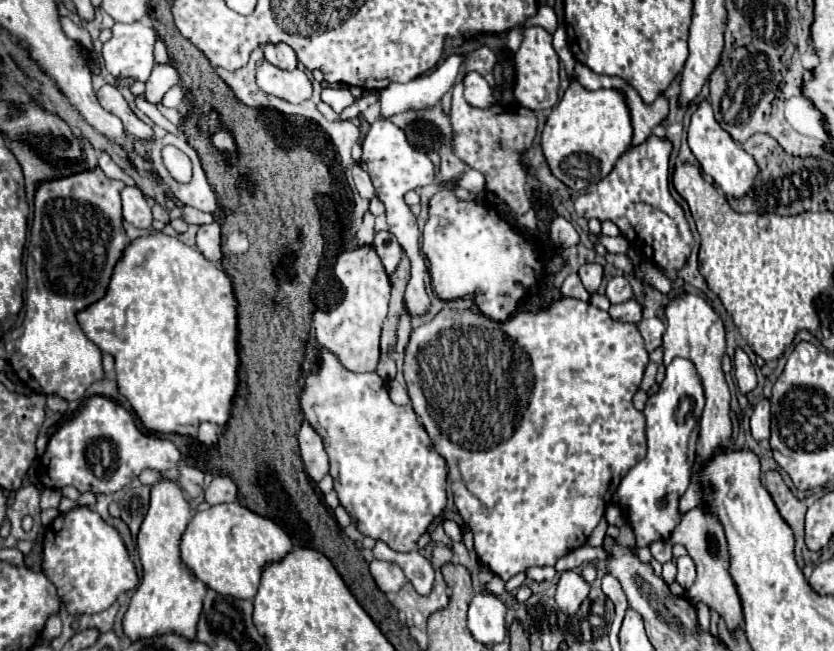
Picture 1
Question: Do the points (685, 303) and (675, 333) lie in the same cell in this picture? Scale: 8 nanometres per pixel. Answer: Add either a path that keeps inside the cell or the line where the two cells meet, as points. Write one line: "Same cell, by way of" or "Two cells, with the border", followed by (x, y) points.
Same cell, by way of (676, 318)

